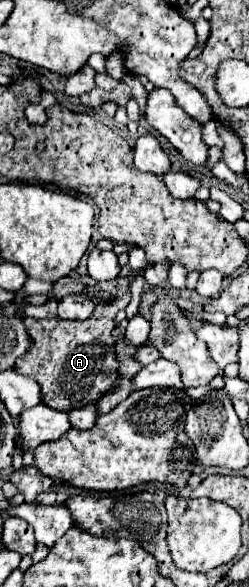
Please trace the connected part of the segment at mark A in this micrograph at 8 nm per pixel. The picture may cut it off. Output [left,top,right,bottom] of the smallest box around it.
[17,291,131,410]

